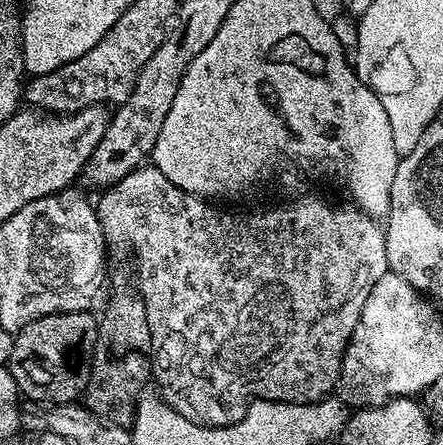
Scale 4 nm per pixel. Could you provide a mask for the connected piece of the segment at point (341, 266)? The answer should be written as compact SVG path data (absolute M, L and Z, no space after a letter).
M150 163L133 169L103 193L106 194L96 201L102 234L111 246L130 244L138 260L136 284L139 295L144 299L152 335L152 377L155 382L158 380L157 392L167 405L171 405L192 423L221 427L242 421L252 401L287 401L293 405L313 405L335 392L342 376L342 356L360 319L360 311L364 311L364 303L368 303L368 291L372 291L372 287L376 287L376 279L388 271L386 231L375 218L369 217L353 203L329 205L318 197L302 197L295 205L282 205L279 209L266 209L263 213L229 213L226 209L217 209L214 206L217 204L209 200L193 197L178 189Z

